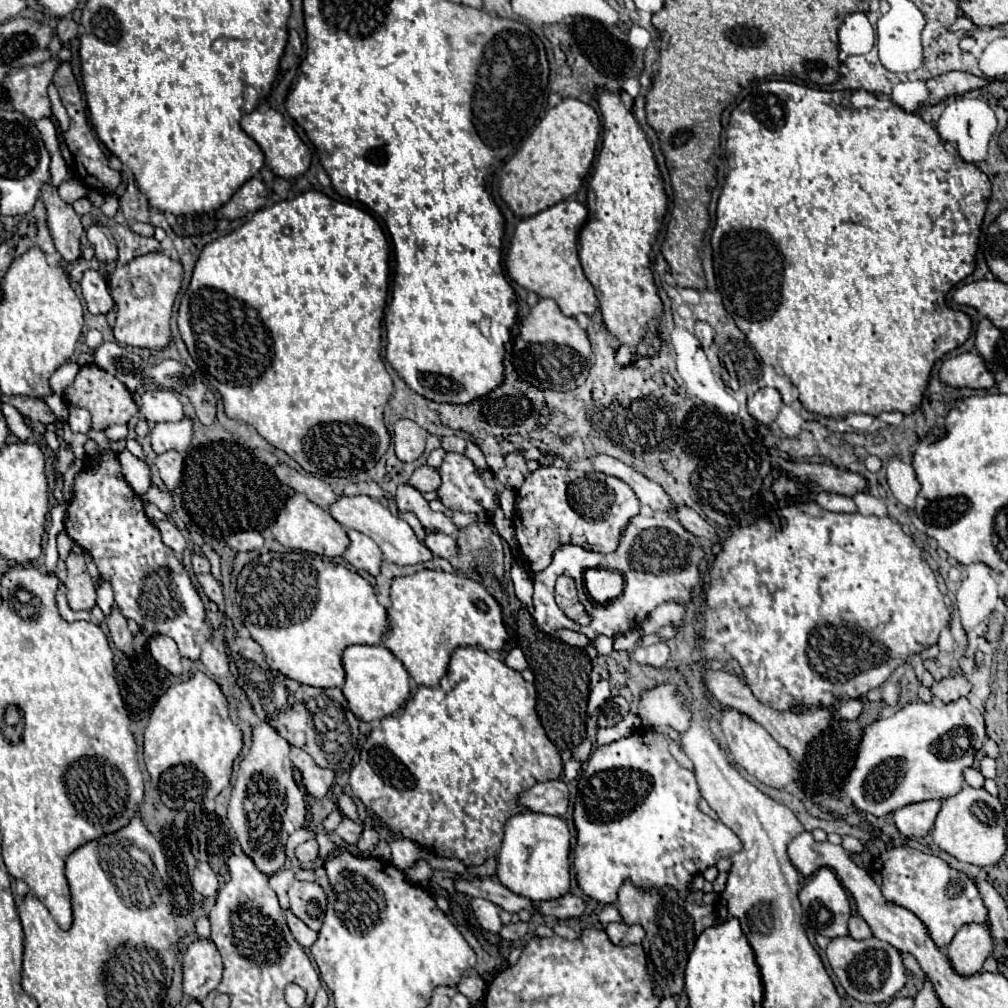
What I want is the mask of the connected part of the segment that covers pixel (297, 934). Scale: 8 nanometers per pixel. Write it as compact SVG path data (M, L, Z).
M289 909L285 911L285 919L287 919L287 925L289 925L293 937L297 939L297 943L301 943L305 949L311 949L311 945L317 941L317 933L311 931L303 921L299 921Z

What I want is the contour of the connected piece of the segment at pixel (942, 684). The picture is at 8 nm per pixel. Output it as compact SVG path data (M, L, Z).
M955 675L955 677L945 677L937 681L931 687L931 693L941 699L943 703L953 703L959 697L967 697L971 691L971 683L965 679L965 675Z

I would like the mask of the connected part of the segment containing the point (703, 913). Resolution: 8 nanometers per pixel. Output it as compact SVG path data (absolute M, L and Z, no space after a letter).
M625 881L619 889L617 909L619 909L623 923L627 925L639 923L647 931L643 947L647 953L647 967L653 979L655 995L659 997L679 995L683 991L685 963L687 963L689 953L693 951L697 937L701 935L705 927L715 927L719 923L715 907L683 901L679 891L673 887L661 887L661 895L659 895L659 889L647 891L647 889L633 885L631 881Z

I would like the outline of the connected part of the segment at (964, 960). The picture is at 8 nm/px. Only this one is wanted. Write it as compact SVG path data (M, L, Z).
M977 923L961 927L945 949L945 955L949 955L957 975L975 975L991 955L991 931Z

